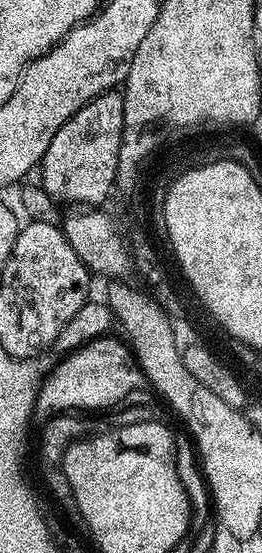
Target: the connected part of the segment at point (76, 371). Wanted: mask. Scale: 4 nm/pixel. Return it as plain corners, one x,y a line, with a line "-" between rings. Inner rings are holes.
114,334
101,336
84,346
80,346
74,352
65,353
59,359
62,361
51,372
49,369
45,373
42,386
38,390
38,397
34,403
34,416
37,419
40,418
39,421
45,422
52,416
74,414
79,410
86,410
82,408
110,408
109,410
114,410
123,402
129,401
131,399
129,396
138,387
143,387
142,367
138,365
138,360
134,357
134,353
130,351
130,345
126,343
125,339
115,336

